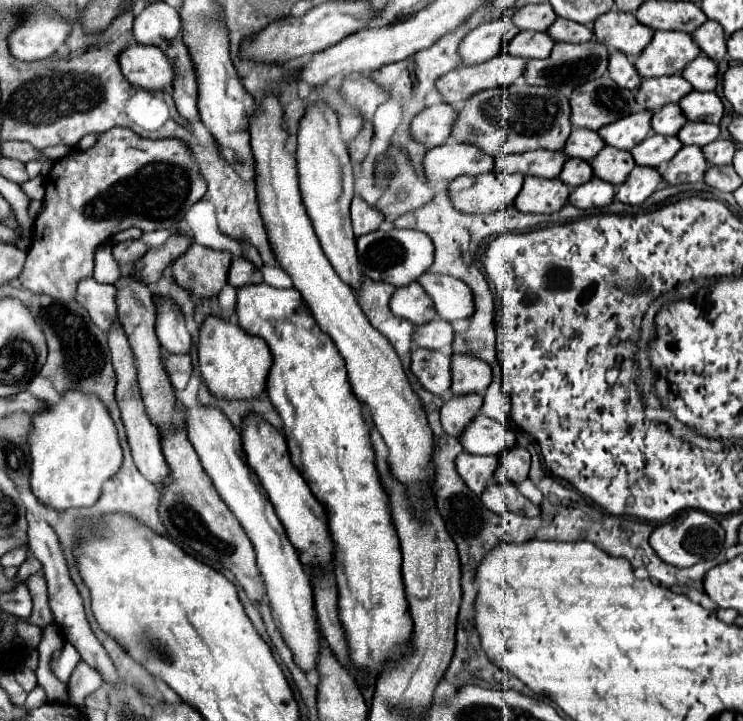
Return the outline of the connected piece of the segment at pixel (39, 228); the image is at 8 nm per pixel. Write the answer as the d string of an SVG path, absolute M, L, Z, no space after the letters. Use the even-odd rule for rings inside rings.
M114 127L106 135L98 135L90 149L74 149L70 155L56 161L50 173L44 177L46 197L44 209L34 221L32 245L28 249L24 271L20 273L20 283L24 289L34 293L46 293L54 299L70 301L76 295L76 285L84 277L92 277L94 271L94 251L98 245L106 243L112 235L138 227L142 231L174 229L186 211L202 199L206 193L206 183L198 173L198 165L184 143L178 139L144 139L132 129Z

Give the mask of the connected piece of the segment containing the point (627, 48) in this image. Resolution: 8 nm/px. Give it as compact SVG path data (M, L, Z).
M616 9L600 15L592 25L592 33L596 43L622 51L628 57L640 55L654 35L654 31L640 25L632 13L620 13Z

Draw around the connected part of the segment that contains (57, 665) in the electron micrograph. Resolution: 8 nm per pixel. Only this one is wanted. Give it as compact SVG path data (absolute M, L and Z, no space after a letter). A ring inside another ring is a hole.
M66 643L64 649L62 649L62 653L60 653L60 657L50 663L50 669L54 671L54 675L56 675L62 683L66 683L78 663L80 663L78 651L74 651L74 647L72 647L70 643Z

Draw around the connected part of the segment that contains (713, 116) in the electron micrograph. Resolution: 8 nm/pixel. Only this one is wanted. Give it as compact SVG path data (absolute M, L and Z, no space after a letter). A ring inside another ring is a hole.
M690 91L680 99L678 105L682 107L682 113L686 113L688 121L706 121L718 125L724 113L724 105L716 93Z

